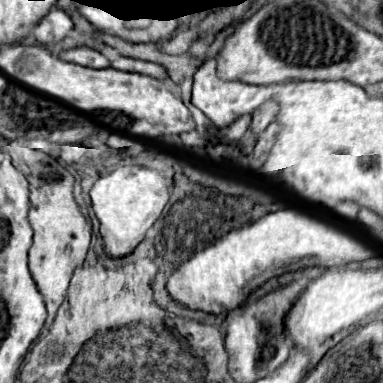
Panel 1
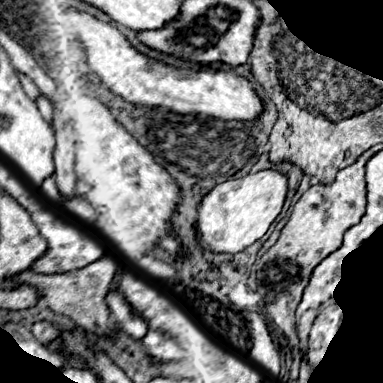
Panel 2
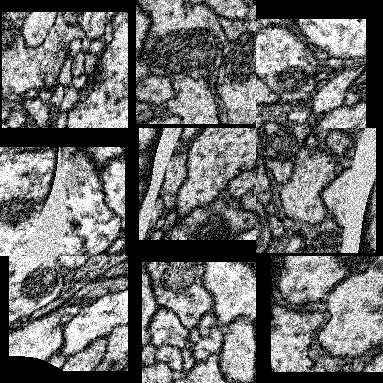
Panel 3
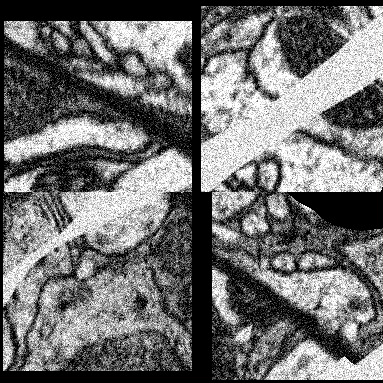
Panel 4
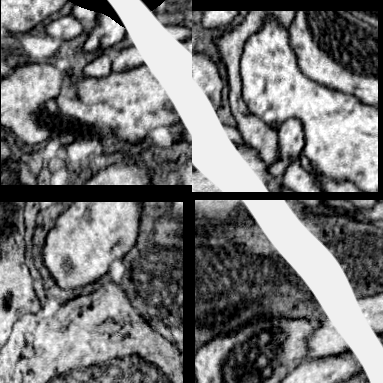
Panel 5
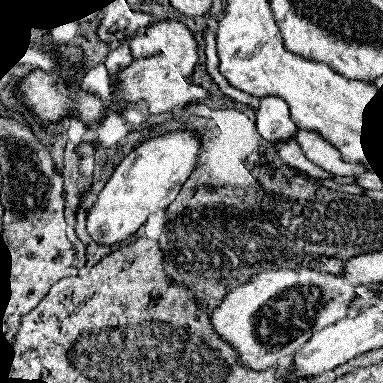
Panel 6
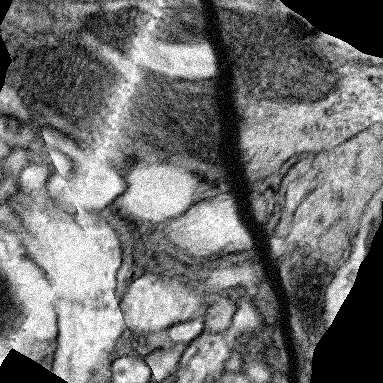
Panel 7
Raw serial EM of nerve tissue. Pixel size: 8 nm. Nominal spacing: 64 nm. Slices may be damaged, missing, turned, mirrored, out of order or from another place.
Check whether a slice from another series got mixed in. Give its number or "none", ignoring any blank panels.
3

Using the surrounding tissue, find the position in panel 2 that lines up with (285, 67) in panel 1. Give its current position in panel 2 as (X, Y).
(2, 215)

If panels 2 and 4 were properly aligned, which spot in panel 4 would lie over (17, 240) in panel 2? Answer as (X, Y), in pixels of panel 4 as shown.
(265, 66)

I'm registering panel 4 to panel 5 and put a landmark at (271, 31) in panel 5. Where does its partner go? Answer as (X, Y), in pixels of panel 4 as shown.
(239, 46)

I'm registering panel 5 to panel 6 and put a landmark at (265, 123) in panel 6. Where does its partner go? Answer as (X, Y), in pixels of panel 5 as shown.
(278, 159)

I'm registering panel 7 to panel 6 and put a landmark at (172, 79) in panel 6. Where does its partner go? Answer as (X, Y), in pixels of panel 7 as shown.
(173, 294)

